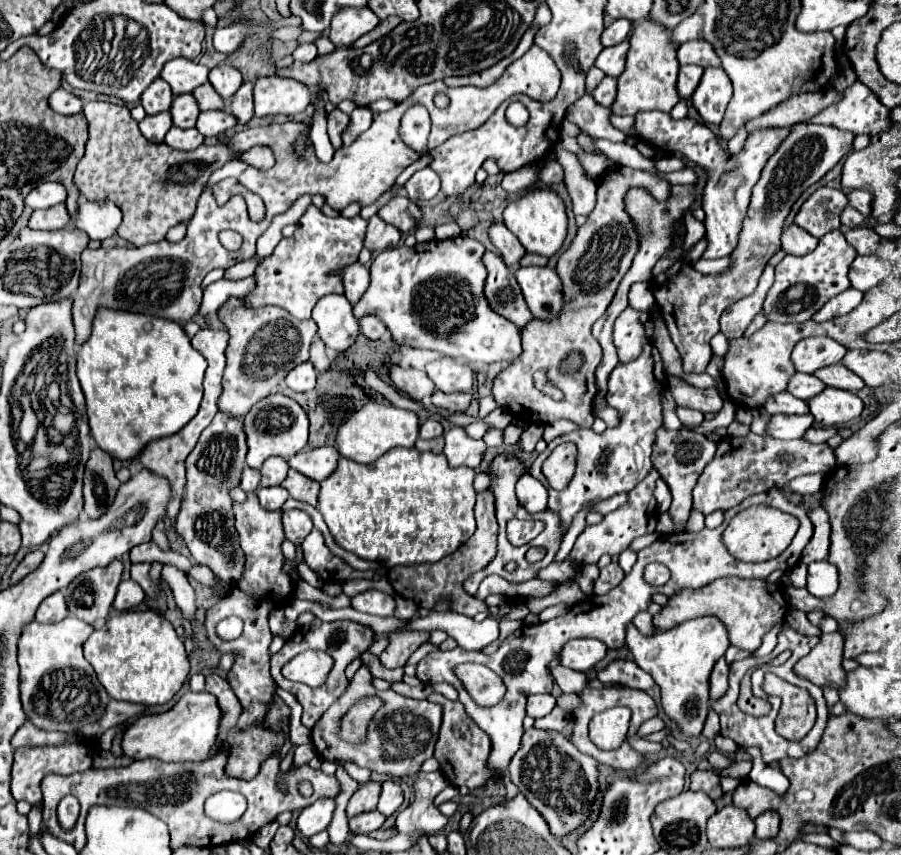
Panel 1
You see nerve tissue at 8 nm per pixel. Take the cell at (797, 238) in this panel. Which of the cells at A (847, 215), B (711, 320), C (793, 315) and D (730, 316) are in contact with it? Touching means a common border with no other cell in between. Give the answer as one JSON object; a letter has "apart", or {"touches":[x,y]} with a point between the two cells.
{"A":"apart","B":{"touches":[779,238]},"C":{"touches":[805,253]},"D":"apart"}

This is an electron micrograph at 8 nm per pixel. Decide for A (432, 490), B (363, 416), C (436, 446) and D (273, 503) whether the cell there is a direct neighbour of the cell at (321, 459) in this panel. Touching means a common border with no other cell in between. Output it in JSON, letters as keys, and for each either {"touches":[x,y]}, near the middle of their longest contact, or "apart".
{"A":{"touches":[333,471]},"B":{"touches":[338,450]},"C":"apart","D":"apart"}

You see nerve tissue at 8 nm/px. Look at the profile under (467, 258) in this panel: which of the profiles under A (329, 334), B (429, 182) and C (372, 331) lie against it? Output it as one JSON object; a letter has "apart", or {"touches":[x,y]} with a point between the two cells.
{"A":{"touches":[353,312]},"B":"apart","C":{"touches":[376,317]}}

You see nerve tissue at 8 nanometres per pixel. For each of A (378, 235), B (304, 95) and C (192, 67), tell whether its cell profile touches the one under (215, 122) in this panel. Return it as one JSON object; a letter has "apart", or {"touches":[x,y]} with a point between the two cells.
{"A":"apart","B":"apart","C":"apart"}

